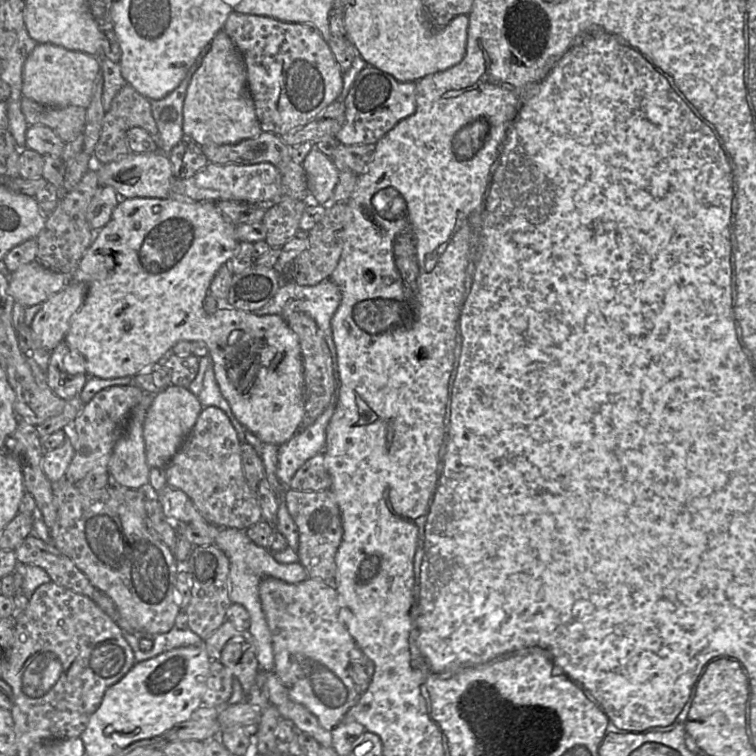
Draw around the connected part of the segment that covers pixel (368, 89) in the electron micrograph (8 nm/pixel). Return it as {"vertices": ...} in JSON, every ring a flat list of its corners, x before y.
{"vertices":[[368,65,357,75,347,96,345,123,335,135,344,145,376,144,396,124,416,109,416,83,400,82,392,75]]}

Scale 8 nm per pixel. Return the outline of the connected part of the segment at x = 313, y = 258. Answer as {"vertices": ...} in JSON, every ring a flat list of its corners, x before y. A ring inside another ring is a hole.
{"vertices":[[347,202,329,203,323,218,306,232,307,248,280,270,283,282,294,282,301,286,314,286,328,279,335,270,345,241,345,228,351,218,351,210]]}

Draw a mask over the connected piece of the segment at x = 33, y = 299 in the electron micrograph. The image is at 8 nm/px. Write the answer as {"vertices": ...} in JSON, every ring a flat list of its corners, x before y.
{"vertices":[[35,260,10,273,10,294,24,307,43,304,69,282,67,275,48,269]]}

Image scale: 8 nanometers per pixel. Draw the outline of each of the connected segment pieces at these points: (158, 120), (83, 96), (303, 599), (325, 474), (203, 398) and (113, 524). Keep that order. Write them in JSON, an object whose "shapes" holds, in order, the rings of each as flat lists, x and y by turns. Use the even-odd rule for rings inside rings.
{"shapes":[[[198,58,188,70,187,75,177,88,159,100,149,100,158,134,153,136,155,142,167,157,173,147,183,138,183,104,187,88,194,72,199,68,203,58]],[[38,43,24,63,22,96,44,106,79,106,87,109,100,71,98,57,50,43]],[[265,577,261,580,258,590,259,590,259,598,260,598,262,610,264,612,264,615,265,615,269,630,271,632,273,654,274,654,274,671,275,671,275,673,280,678,280,680,283,682,283,684,286,686,286,688,288,689,288,694,289,694,290,699,294,702,296,702,296,703,299,703,299,704,305,706,313,715,316,716,319,723,321,724,321,726,324,729,330,730,331,732,334,732,333,736,334,736,335,739,336,739,336,735,339,735,340,741,343,742,343,740,345,740,345,739,343,737,342,732,343,732,343,730,347,730,347,727,342,728,342,731,339,731,337,723,340,722,343,719,343,717,346,715,346,711,349,709,350,705,353,705,354,698,357,697,357,700,359,700,363,695,365,695,366,690,368,688,369,680,370,680,370,678,373,674,373,664,372,664,371,660,357,646,354,639,348,633,348,631,346,630,344,625,340,622,340,619,339,619,339,609,340,609,339,608,339,599,338,599,338,593,337,593,336,588,334,588,334,587,330,586,329,584,325,583,323,580,318,580,318,579,314,579,314,578,311,578,311,577,308,577,304,581,299,582,299,583,295,583,295,584,290,584,290,583,284,582,283,580,280,580,280,579,277,579,277,578,274,578,274,577]],[[323,451,308,459,294,474,289,489,299,491,329,490,332,478,326,468]],[[212,361,210,362,210,364,206,369,203,379,203,386,198,395,198,399,200,401,200,404,203,406,203,408,209,406,215,406,220,408,222,411,224,411,225,414,230,419,233,427,235,428,239,441,241,443,247,442,245,436,246,428,244,428,237,420,237,418,232,412,229,403,220,392,220,388,215,379,215,373,214,373,214,367]],[[65,478,52,483,52,488,57,509,57,521,50,530,54,546,72,560,97,590,114,602,121,617,138,634,157,636,170,631,181,610,175,587,180,564,173,552,148,530,146,488,130,489,110,484,107,488,86,496,78,490,76,484,68,482]]]}

